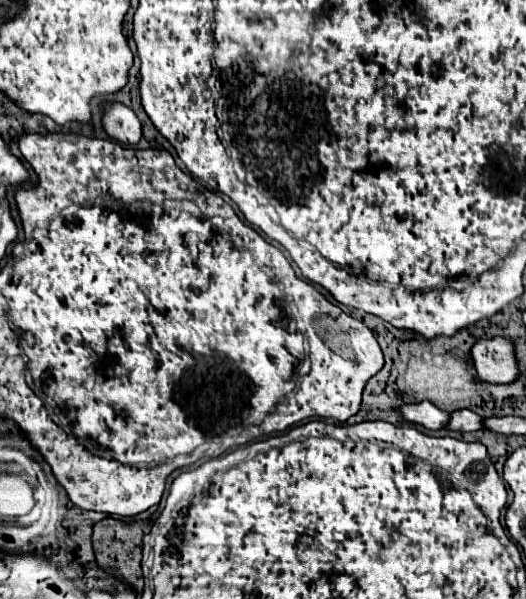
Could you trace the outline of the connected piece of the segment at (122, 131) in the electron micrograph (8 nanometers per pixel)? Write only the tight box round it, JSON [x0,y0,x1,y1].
[104,102,142,146]

